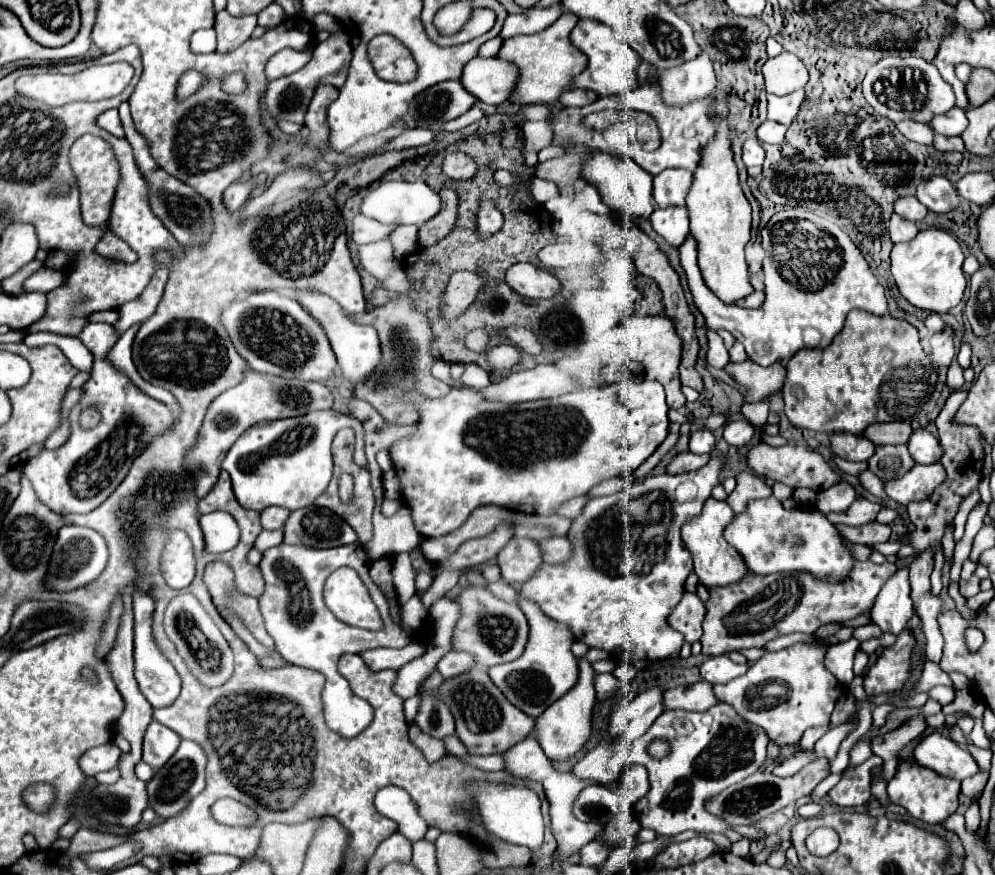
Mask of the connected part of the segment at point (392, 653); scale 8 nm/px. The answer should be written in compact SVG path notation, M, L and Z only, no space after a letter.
M413 639L404 648L376 648L365 653L359 653L371 671L400 669L407 662L421 656L426 651L425 642Z

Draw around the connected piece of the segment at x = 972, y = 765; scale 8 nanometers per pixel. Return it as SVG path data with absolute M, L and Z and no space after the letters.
M931 733L925 739L921 739L913 755L917 765L929 767L939 775L959 781L979 771L979 765L971 757L971 753L941 733Z

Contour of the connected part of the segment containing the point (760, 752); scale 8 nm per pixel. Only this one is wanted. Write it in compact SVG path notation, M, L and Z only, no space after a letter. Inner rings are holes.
M717 703L705 713L685 709L665 711L645 735L633 741L631 757L635 763L647 767L651 781L649 793L633 805L633 815L641 827L653 829L661 837L683 831L725 833L733 829L731 825L725 825L721 817L713 817L713 813L705 809L705 801L759 771L767 761L767 743L765 731L743 721L727 703ZM655 739L665 739L669 743L669 753L663 759L655 759L649 753L649 745Z

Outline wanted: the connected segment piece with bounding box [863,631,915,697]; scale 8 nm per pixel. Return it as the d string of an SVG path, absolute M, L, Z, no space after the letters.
M901 631L891 647L885 647L877 661L865 671L863 687L867 695L879 697L883 693L897 693L909 677L909 659L915 639L909 631Z

